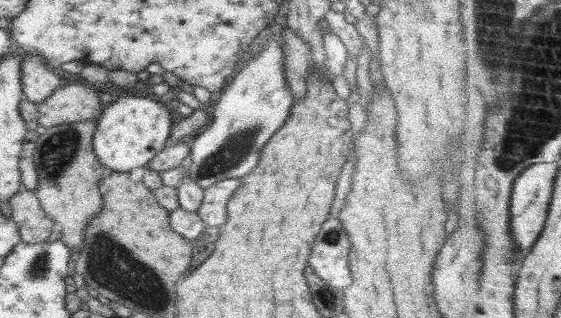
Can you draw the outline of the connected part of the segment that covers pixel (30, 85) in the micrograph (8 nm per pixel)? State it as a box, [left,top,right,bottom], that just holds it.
[17,55,66,103]

